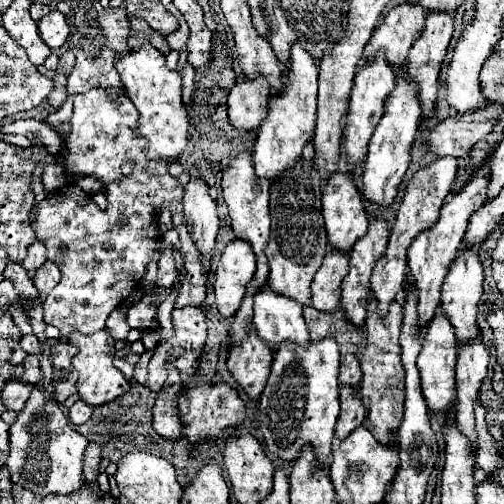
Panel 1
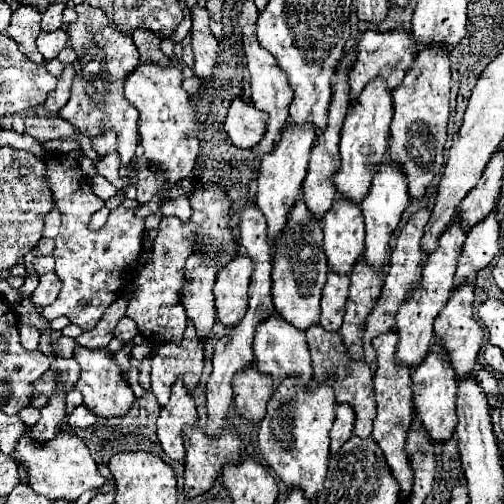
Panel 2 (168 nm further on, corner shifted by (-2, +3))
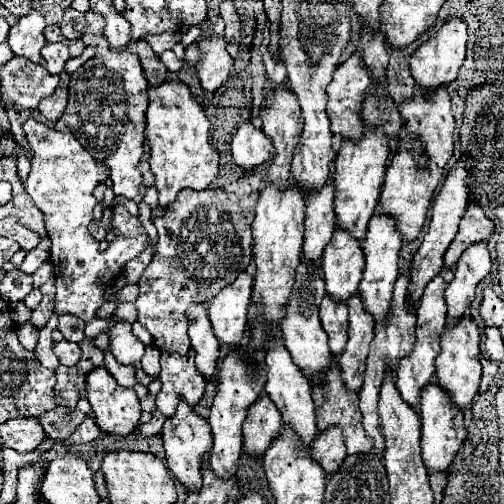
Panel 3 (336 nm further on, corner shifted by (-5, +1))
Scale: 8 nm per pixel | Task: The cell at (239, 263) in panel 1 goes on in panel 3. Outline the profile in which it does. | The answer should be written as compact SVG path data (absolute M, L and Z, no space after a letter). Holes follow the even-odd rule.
M242 272L230 286L222 288L208 304L212 330L222 344L238 346L244 338L248 322L248 306L252 298L254 278Z

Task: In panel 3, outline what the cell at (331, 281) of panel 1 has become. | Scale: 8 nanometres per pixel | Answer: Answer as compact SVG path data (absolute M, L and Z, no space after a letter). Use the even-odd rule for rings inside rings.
M326 296L320 304L320 322L328 334L328 344L332 354L342 354L348 340L348 306L346 302L336 302Z

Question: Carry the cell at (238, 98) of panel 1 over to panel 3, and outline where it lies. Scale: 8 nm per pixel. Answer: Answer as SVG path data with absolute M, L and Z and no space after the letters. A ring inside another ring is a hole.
M242 122L232 138L232 156L238 166L246 172L252 170L256 164L264 164L272 160L274 146L264 130L256 128L252 122Z

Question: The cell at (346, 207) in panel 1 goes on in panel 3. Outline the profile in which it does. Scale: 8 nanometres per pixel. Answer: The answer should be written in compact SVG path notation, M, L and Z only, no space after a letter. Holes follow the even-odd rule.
M340 226L334 230L332 240L322 254L322 270L326 280L326 292L338 302L346 302L358 292L364 270L362 242L354 240L348 230Z

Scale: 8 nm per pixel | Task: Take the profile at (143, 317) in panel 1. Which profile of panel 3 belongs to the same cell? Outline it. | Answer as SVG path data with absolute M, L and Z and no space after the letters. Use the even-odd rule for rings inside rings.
M276 86L272 90L264 88L262 94L264 104L260 108L260 120L276 148L272 160L246 172L226 188L200 192L190 188L180 190L176 200L166 208L166 214L154 220L158 228L156 254L138 282L140 294L134 304L138 308L138 322L152 334L154 346L160 352L186 354L190 350L190 338L186 334L188 306L192 302L208 302L246 270L252 258L252 220L258 194L266 186L266 180L280 188L288 184L292 150L302 128L300 102L286 86Z

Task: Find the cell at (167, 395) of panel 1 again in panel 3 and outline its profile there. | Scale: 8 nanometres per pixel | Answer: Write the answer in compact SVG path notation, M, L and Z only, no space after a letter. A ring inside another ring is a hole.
M180 400L176 414L170 416L164 422L162 428L162 440L164 440L164 452L166 452L166 464L174 472L174 476L188 488L198 490L202 486L202 456L212 448L212 436L210 436L210 424L206 418L202 418L198 412L194 412L188 402Z

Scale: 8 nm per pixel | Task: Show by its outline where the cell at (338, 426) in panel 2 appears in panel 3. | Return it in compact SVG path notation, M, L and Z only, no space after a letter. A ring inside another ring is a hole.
M328 428L328 432L320 432L312 442L312 456L322 464L328 474L336 472L342 460L346 458L340 428Z

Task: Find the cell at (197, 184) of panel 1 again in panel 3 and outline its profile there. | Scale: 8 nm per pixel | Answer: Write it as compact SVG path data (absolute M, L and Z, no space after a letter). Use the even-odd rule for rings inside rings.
M204 302L190 304L188 308L188 336L192 340L192 348L196 350L196 368L202 372L202 376L212 378L216 372L216 360L218 360L218 340L212 336L212 326L208 324L208 306Z

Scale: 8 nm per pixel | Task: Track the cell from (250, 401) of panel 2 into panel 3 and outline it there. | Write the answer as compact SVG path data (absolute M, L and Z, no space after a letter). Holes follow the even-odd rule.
M260 396L252 406L248 406L246 420L242 424L246 452L250 456L264 456L266 448L276 438L280 426L280 410L268 396Z

